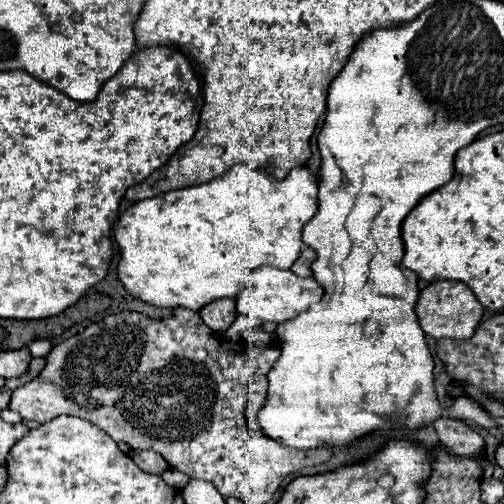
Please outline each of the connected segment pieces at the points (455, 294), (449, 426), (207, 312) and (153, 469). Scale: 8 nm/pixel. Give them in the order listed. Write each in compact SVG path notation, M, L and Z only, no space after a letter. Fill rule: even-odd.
M440 280L440 282L428 284L420 292L420 298L416 302L414 312L416 312L418 322L420 322L422 330L426 332L426 336L430 336L434 340L440 340L440 338L468 340L476 332L476 326L482 320L484 308L466 284L456 282L456 280Z
M438 418L434 422L440 444L456 456L486 456L486 442L462 420Z
M220 298L214 300L210 304L206 304L200 310L200 318L204 320L204 324L212 330L212 332L226 332L228 326L236 320L238 312L236 312L236 300L232 298Z
M132 450L130 458L134 460L134 464L140 470L150 472L150 474L162 474L168 468L168 462L160 454L156 454L152 450Z

